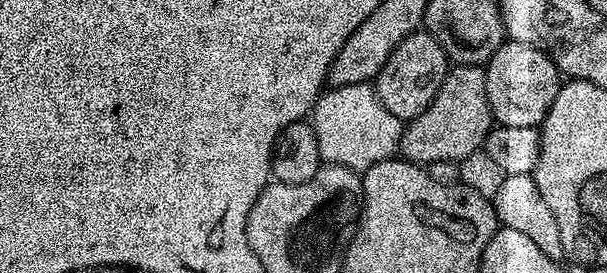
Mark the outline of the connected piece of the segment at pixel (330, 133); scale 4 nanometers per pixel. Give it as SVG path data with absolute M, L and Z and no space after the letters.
M372 82L346 84L325 89L312 108L310 121L318 136L318 152L325 163L357 172L393 157L400 149L405 123L394 112L386 112Z

